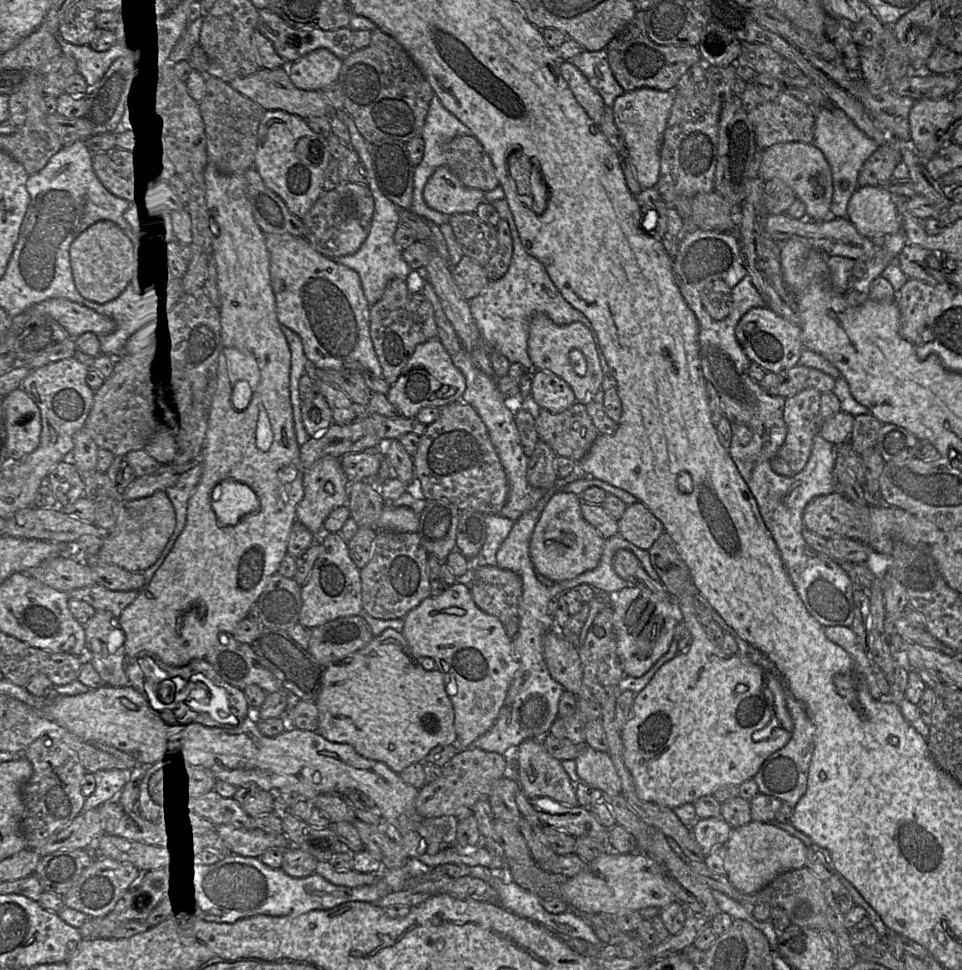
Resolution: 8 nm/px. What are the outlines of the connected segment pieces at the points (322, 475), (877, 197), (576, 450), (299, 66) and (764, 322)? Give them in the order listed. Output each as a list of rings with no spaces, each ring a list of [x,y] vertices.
[[[327,455],[317,460],[304,471],[304,495],[296,507],[296,521],[307,527],[317,539],[320,539],[323,534],[323,523],[330,512],[339,506],[347,505],[349,485],[340,458]]]
[[[857,187],[848,201],[846,219],[869,239],[877,234],[901,231],[893,195],[882,187]]]
[[[575,403],[560,413],[534,410],[539,440],[549,445],[558,456],[579,462],[589,451],[599,432],[583,403]]]
[[[319,48],[287,64],[288,76],[300,89],[320,91],[337,82],[343,61],[325,48]]]
[[[767,306],[752,308],[744,314],[736,325],[735,335],[746,356],[765,372],[780,372],[798,364],[802,350],[799,325],[776,315]]]

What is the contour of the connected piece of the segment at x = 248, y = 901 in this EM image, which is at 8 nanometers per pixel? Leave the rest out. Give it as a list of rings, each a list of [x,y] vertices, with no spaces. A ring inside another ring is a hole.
[[[235,854],[208,867],[195,864],[186,875],[175,880],[169,890],[175,896],[176,907],[204,921],[217,923],[234,923],[256,915],[298,916],[311,911],[333,909],[347,902],[376,903],[392,893],[390,885],[380,879],[372,885],[339,886],[317,873],[305,878],[294,878],[282,869],[266,866],[259,858]]]

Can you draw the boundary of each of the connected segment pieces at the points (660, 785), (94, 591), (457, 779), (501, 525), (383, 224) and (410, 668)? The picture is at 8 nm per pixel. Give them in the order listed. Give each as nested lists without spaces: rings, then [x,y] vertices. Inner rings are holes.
[[[691,582],[686,592],[673,597],[677,613],[692,635],[690,649],[664,663],[635,695],[632,717],[620,731],[624,744],[624,763],[633,776],[638,798],[670,809],[692,804],[723,786],[739,786],[752,779],[763,761],[788,742],[793,729],[777,678],[737,654],[724,653],[720,646],[708,639],[694,610],[693,599],[697,591]]]
[[[93,585],[75,589],[67,593],[68,600],[78,600],[89,604],[95,612],[110,612],[117,618],[121,612],[136,598],[139,591],[110,591]]]
[[[479,748],[459,750],[443,767],[441,775],[431,783],[425,783],[419,790],[415,800],[416,811],[424,818],[454,816],[462,819],[473,813],[475,803],[483,798],[489,798],[494,783],[507,775],[507,757]]]
[[[487,514],[485,516],[486,538],[479,554],[471,561],[471,566],[496,566],[496,554],[507,538],[514,525],[512,519],[501,516],[499,514]]]
[[[344,110],[333,111],[333,114],[340,117],[348,127],[350,147],[357,152],[360,163],[367,170],[367,186],[374,199],[374,213],[367,238],[357,252],[351,255],[337,257],[335,260],[340,264],[355,270],[359,274],[364,295],[371,307],[382,297],[390,280],[399,278],[405,281],[411,272],[411,268],[402,258],[401,250],[394,241],[394,233],[400,223],[399,208],[382,193],[378,186],[371,159],[370,144],[363,138],[350,115]]]
[[[392,628],[383,630],[378,636],[373,637],[365,647],[345,659],[324,667],[321,678],[321,689],[315,704],[319,711],[318,734],[331,742],[351,745],[361,756],[385,763],[398,775],[411,764],[418,762],[423,763],[430,750],[434,747],[438,745],[455,744],[457,740],[457,734],[454,727],[454,709],[445,690],[443,674],[438,670],[425,670],[411,652],[411,649],[402,633]]]

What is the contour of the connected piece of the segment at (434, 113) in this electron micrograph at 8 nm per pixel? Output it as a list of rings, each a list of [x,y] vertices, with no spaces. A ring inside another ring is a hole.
[[[434,94],[430,102],[430,107],[425,119],[425,124],[421,134],[424,141],[424,152],[421,162],[414,167],[414,188],[413,188],[413,201],[410,210],[425,220],[431,220],[434,223],[441,224],[449,221],[450,215],[438,212],[427,206],[423,199],[423,189],[429,177],[440,166],[446,165],[446,158],[443,154],[443,145],[447,141],[456,136],[471,136],[472,132],[465,126],[456,116],[450,113],[441,103],[439,98]]]

